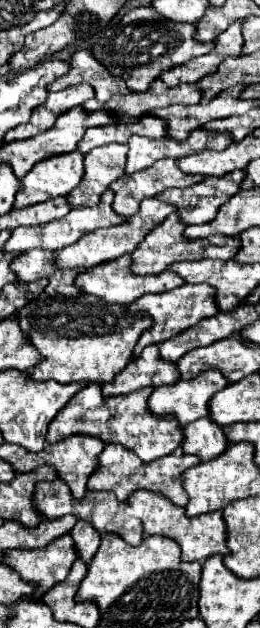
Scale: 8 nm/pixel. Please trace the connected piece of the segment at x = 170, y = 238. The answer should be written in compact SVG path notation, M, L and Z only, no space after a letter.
M170 214L160 226L156 226L144 242L132 252L132 272L136 274L158 274L164 272L170 264L182 262L182 260L202 260L202 258L220 258L220 260L232 260L234 252L238 252L238 236L208 236L206 240L186 240L184 238L182 220L178 220L178 214Z

